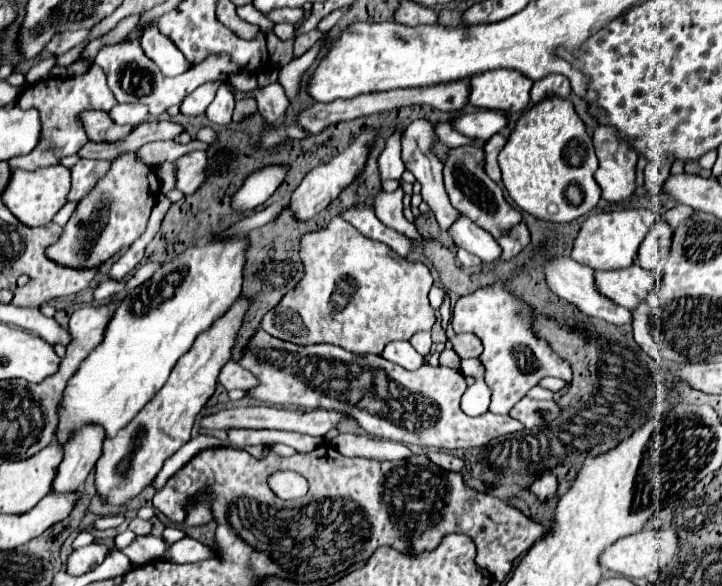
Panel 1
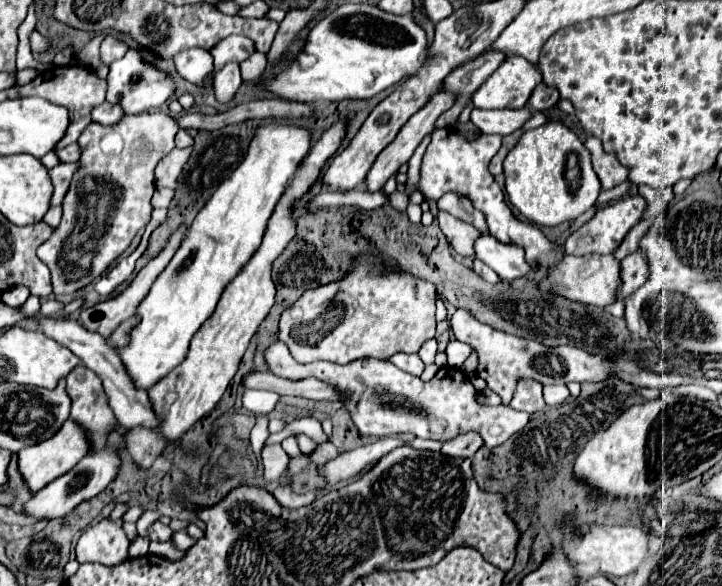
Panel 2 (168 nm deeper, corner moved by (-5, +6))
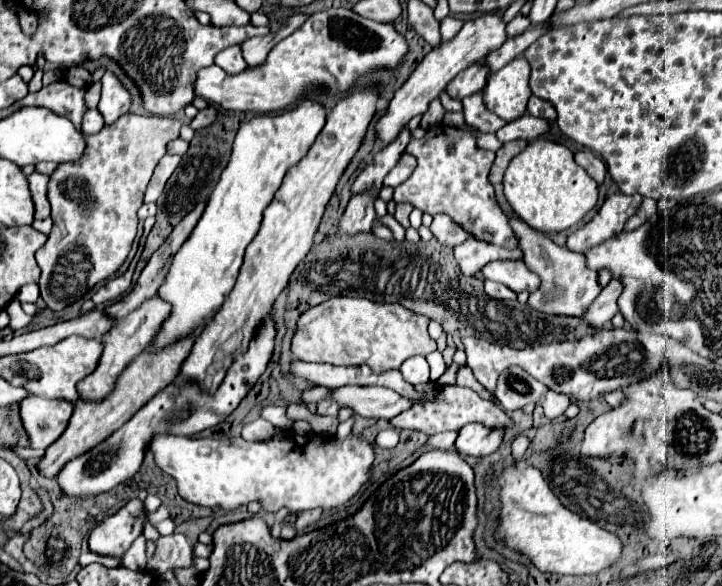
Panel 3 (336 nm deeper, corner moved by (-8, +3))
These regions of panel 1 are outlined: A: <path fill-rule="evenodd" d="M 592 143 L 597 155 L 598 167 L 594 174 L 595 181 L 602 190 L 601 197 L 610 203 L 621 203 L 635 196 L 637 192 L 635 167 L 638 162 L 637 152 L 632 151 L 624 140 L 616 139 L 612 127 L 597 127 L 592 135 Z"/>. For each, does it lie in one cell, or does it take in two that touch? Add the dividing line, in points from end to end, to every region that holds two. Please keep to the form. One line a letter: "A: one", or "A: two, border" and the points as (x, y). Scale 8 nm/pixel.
A: one

